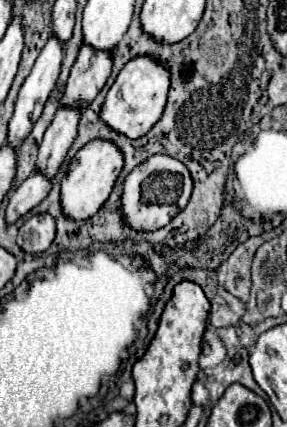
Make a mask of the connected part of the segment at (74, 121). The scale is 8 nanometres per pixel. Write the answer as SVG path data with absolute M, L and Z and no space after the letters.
M58 107L50 127L44 133L44 141L40 143L40 153L36 167L48 167L48 175L56 175L60 163L64 161L70 145L78 135L80 109L78 107Z

